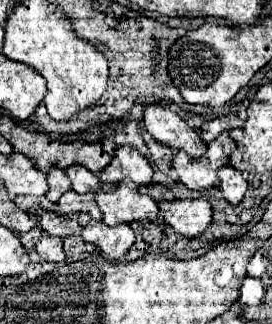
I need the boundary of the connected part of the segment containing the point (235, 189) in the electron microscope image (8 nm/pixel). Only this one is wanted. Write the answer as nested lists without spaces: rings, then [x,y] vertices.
[[[225,165],[223,169],[217,171],[217,177],[219,177],[219,189],[221,189],[223,197],[231,205],[237,205],[247,191],[247,181],[243,179],[243,175],[237,169],[233,169],[231,165]]]

